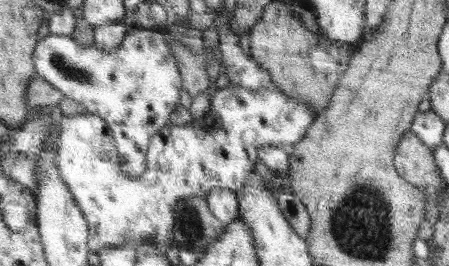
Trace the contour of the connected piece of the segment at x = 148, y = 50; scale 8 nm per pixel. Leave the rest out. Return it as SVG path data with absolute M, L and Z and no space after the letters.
M132 29L114 51L105 51L92 45L81 45L72 35L51 33L40 40L34 52L35 71L46 82L62 92L65 97L79 102L88 113L103 117L115 137L115 147L124 160L124 172L142 174L147 166L146 153L150 138L170 122L170 114L176 110L183 80L175 56L170 54L171 44L154 36L152 30Z

